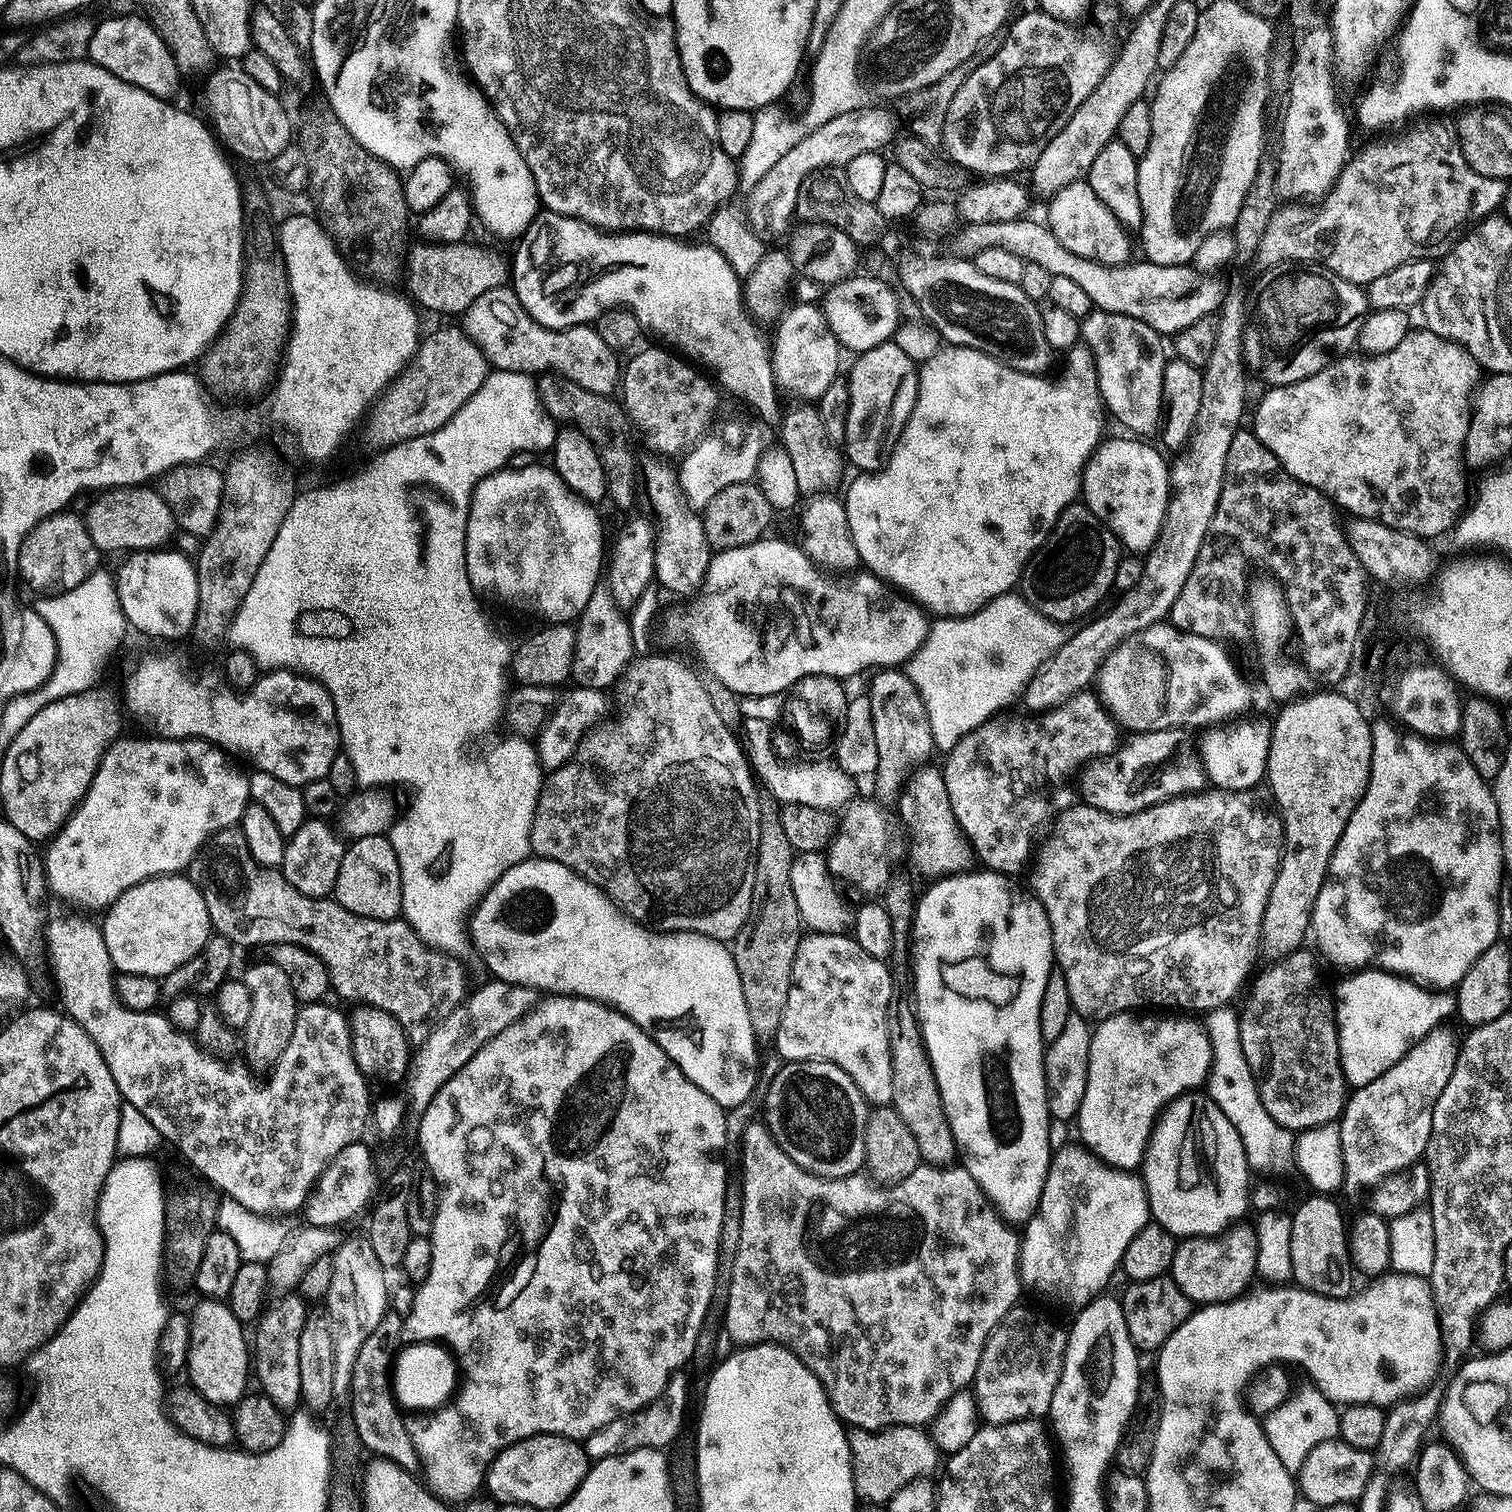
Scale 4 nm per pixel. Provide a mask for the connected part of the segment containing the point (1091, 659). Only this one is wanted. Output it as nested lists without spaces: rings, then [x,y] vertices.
[[[1241,361],[1239,364],[1212,364],[1212,368],[1204,365],[1202,369],[1204,373],[1204,381],[1202,382],[1202,406],[1198,412],[1198,422],[1196,423],[1196,429],[1192,434],[1192,439],[1189,441],[1187,448],[1180,454],[1175,457],[1176,465],[1173,463],[1170,468],[1170,501],[1168,503],[1168,513],[1164,516],[1164,529],[1160,532],[1159,539],[1156,540],[1156,545],[1153,547],[1146,556],[1146,559],[1143,561],[1144,569],[1142,570],[1142,578],[1138,582],[1136,589],[1133,589],[1131,592],[1127,593],[1123,597],[1124,600],[1120,605],[1117,606],[1113,612],[1108,612],[1105,616],[1097,615],[1096,621],[1093,624],[1085,623],[1083,626],[1085,628],[1080,628],[1072,637],[1065,639],[1060,645],[1060,649],[1053,654],[1052,659],[1036,673],[1034,679],[1024,687],[1022,693],[1022,701],[1029,708],[1029,713],[1032,714],[1043,714],[1051,708],[1057,708],[1060,704],[1064,704],[1067,700],[1071,699],[1072,696],[1076,696],[1079,692],[1085,691],[1089,687],[1088,683],[1095,681],[1100,675],[1100,670],[1106,664],[1106,661],[1109,659],[1109,656],[1116,648],[1119,648],[1127,640],[1131,640],[1133,636],[1138,636],[1140,633],[1146,631],[1152,624],[1159,624],[1171,613],[1172,607],[1174,606],[1174,598],[1178,598],[1178,594],[1182,594],[1182,586],[1186,586],[1186,578],[1188,578],[1193,570],[1195,570],[1198,561],[1202,556],[1202,551],[1200,547],[1204,544],[1204,539],[1206,541],[1210,536],[1210,526],[1212,519],[1214,518],[1215,508],[1218,506],[1219,495],[1222,494],[1222,482],[1224,481],[1224,471],[1226,470],[1226,453],[1230,450],[1230,442],[1234,438],[1234,434],[1241,427],[1240,419],[1244,416],[1244,373],[1246,372],[1245,361]]]

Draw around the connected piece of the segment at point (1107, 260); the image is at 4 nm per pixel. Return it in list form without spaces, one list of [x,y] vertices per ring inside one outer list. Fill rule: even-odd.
[[[1075,180],[1058,190],[1048,204],[1046,224],[1057,236],[1062,246],[1082,258],[1096,260],[1102,264],[1121,265],[1133,259],[1132,240],[1129,229],[1094,194],[1094,190],[1084,180]]]

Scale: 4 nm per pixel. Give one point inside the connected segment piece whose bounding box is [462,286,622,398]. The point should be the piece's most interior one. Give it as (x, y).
(510, 338)

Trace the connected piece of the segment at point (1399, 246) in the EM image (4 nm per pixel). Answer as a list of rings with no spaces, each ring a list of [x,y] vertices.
[[[1424,124],[1408,133],[1399,144],[1353,155],[1332,183],[1332,189],[1319,201],[1320,209],[1309,220],[1295,224],[1292,220],[1272,219],[1262,236],[1255,263],[1266,269],[1285,262],[1304,262],[1309,256],[1312,260],[1324,260],[1323,267],[1331,275],[1366,286],[1374,278],[1394,270],[1394,266],[1427,257],[1431,248],[1438,247],[1455,228],[1467,222],[1471,212],[1479,218],[1491,217],[1492,211],[1503,205],[1509,189],[1504,180],[1478,174],[1468,165],[1459,139],[1449,125],[1447,128],[1444,124]]]

